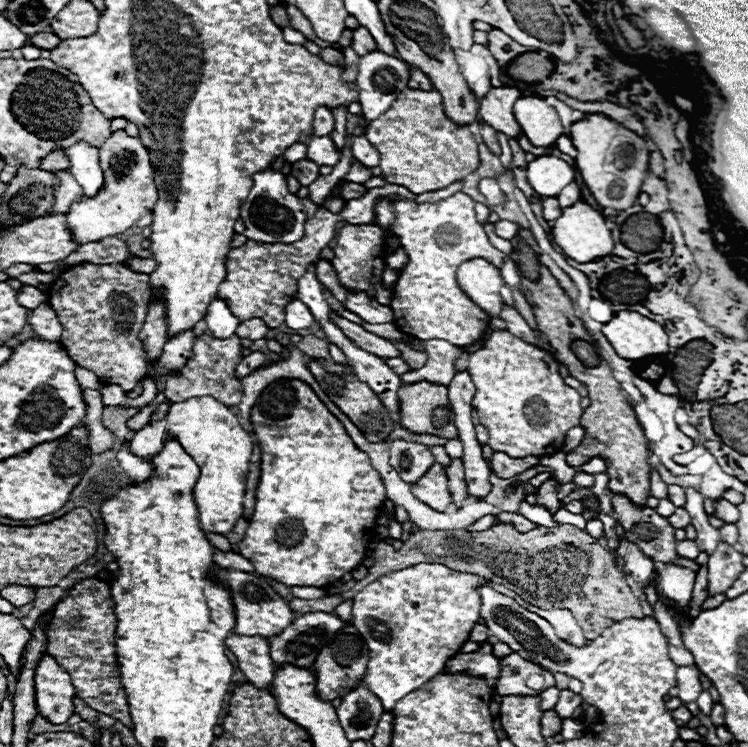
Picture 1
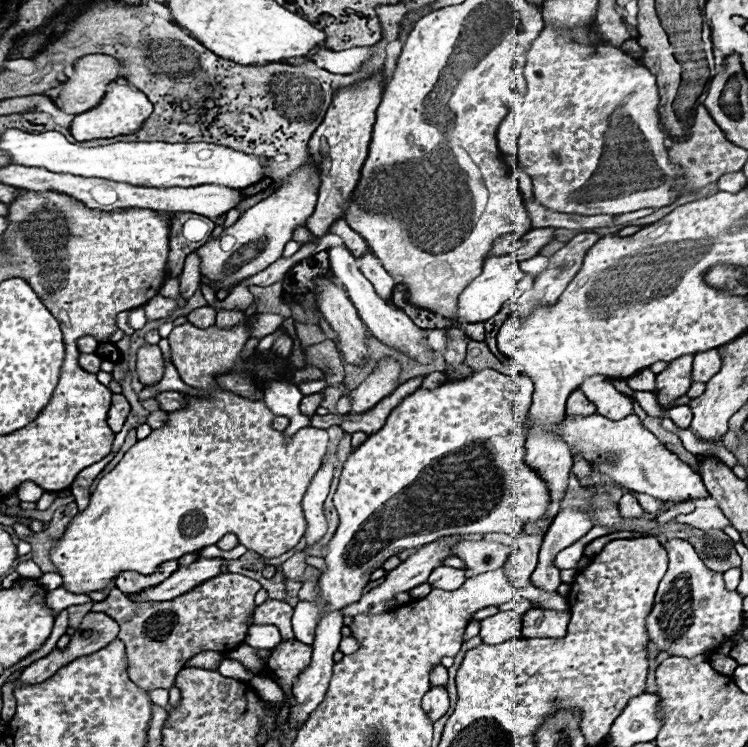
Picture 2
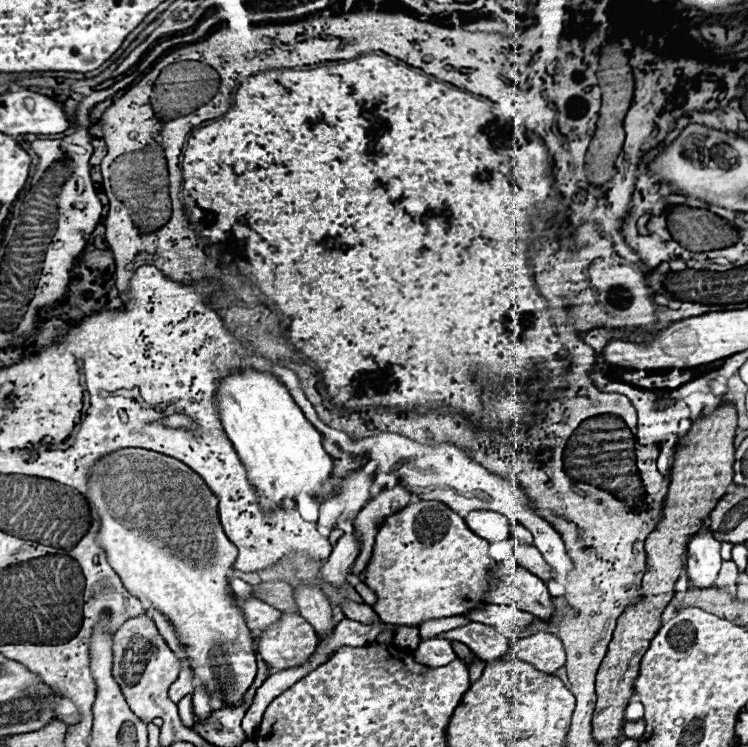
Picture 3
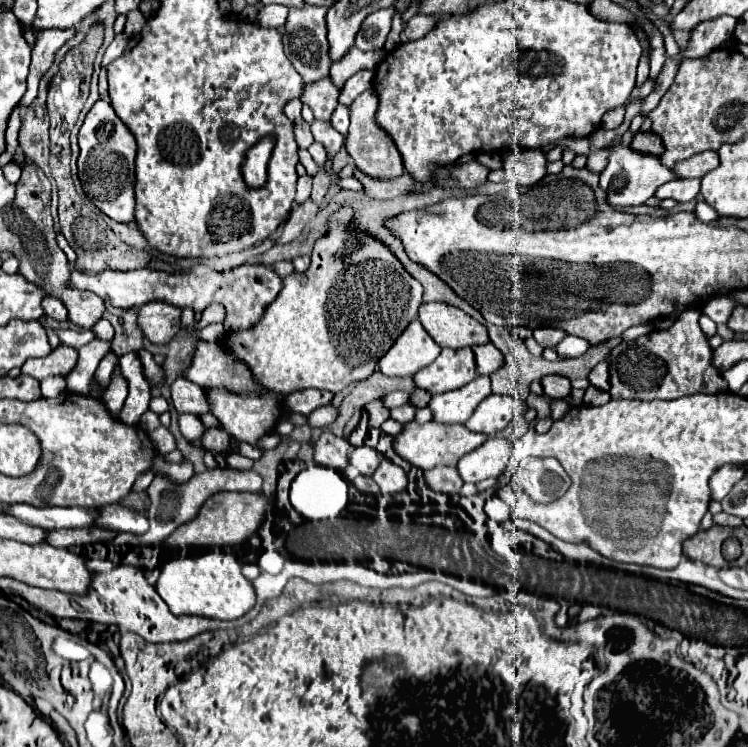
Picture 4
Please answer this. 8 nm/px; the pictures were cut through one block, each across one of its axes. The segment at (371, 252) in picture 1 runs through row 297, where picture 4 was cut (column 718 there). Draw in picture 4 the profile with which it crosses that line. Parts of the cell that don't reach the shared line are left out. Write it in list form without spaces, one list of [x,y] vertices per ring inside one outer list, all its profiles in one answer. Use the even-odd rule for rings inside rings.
[[[686,310],[668,330],[656,330],[630,344],[616,346],[610,354],[610,396],[636,400],[676,400],[692,394],[726,392],[726,380],[712,364],[714,350],[698,326],[698,310]]]

